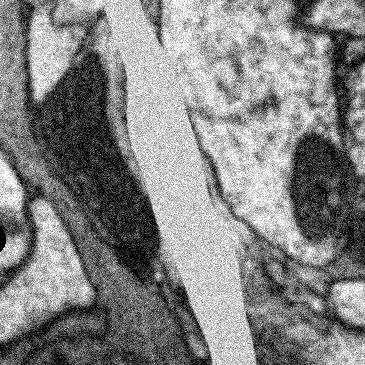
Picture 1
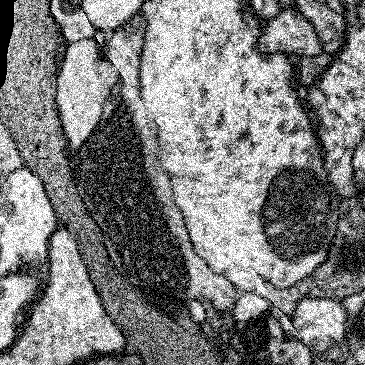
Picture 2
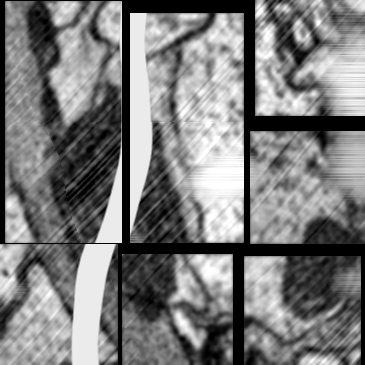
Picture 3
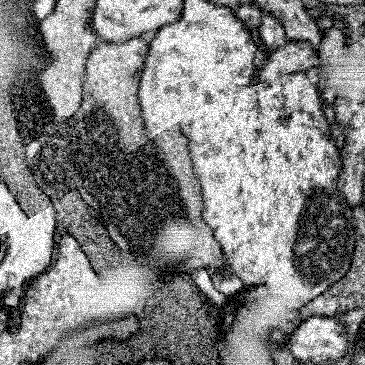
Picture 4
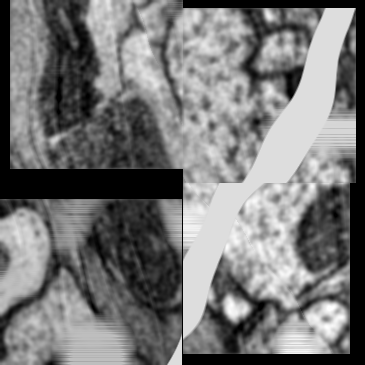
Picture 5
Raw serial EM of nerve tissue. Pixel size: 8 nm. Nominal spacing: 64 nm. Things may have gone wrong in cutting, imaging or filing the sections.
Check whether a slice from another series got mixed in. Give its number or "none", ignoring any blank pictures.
none

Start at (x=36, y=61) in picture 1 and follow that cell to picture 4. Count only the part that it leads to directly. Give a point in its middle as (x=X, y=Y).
(x=68, y=37)

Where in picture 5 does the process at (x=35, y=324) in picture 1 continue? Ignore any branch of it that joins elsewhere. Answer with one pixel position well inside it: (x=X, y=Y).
(x=60, y=323)

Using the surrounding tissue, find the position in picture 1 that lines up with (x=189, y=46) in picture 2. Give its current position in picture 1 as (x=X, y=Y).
(x=199, y=11)

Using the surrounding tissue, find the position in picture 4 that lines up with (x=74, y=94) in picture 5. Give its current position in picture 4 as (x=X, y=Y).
(x=39, y=100)

